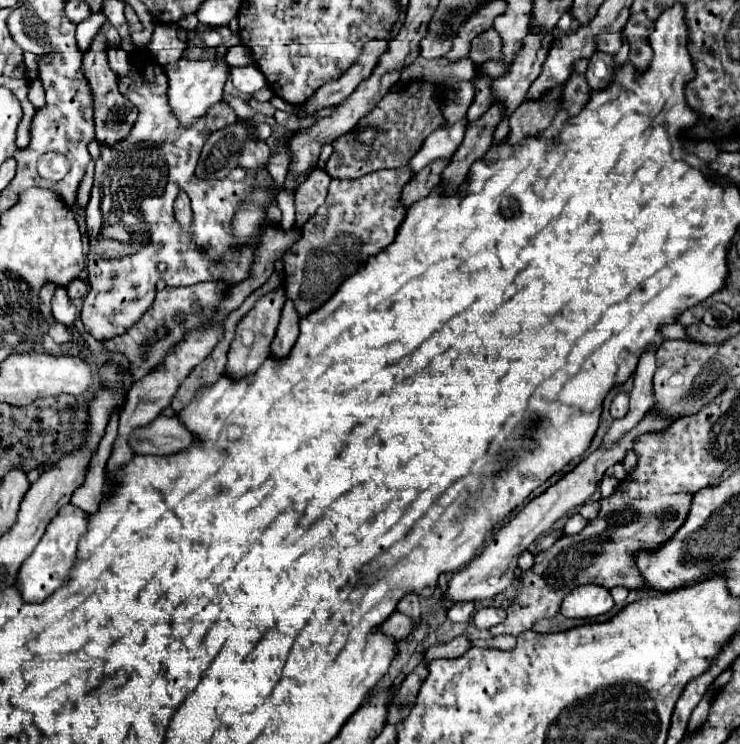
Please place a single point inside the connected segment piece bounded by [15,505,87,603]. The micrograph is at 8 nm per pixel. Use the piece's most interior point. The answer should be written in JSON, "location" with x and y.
{"location":[48,568]}

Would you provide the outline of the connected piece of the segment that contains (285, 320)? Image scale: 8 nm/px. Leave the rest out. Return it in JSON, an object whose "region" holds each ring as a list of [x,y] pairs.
{"region":[[[287,301],[283,307],[283,313],[281,313],[277,335],[271,343],[271,353],[269,353],[271,359],[273,361],[285,361],[285,357],[291,353],[291,349],[297,341],[297,335],[299,335],[299,317],[297,317],[293,303]]]}

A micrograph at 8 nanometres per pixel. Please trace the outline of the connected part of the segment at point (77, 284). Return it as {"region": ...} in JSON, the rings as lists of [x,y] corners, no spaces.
{"region":[[[75,279],[73,283],[69,283],[67,293],[69,293],[71,299],[83,299],[85,293],[87,293],[87,283],[81,281],[81,279]]]}

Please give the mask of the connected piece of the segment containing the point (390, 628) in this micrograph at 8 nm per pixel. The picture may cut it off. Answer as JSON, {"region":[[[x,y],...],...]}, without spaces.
{"region":[[[395,611],[385,623],[379,625],[379,631],[385,635],[391,635],[395,641],[401,641],[401,639],[407,639],[413,631],[417,629],[417,623],[413,619],[407,619],[405,613],[401,611]]]}

